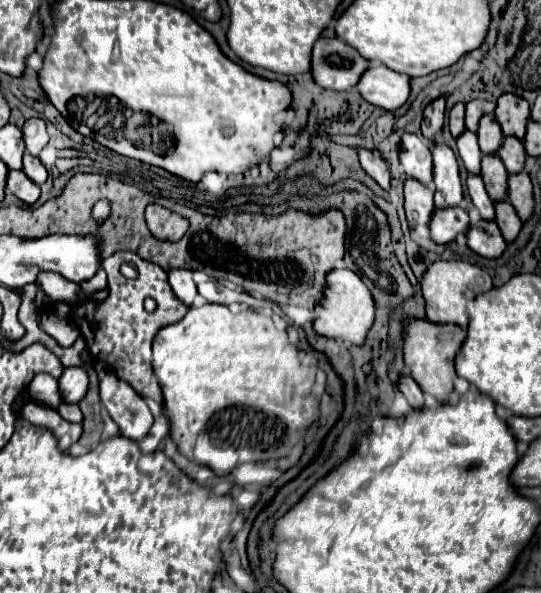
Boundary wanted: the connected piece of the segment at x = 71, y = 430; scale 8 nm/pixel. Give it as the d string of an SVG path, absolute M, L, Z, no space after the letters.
M27 403L27 405L23 405L21 415L27 417L27 421L31 421L33 425L43 425L43 427L51 429L57 437L61 437L61 435L71 435L73 441L77 441L79 435L81 435L81 425L79 425L79 423L65 421L65 419L63 419L55 409L51 409L51 407L39 407L39 405L35 405L35 403Z

